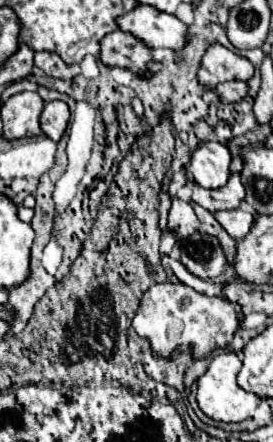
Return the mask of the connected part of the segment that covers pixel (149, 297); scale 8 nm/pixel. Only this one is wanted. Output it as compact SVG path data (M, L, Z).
M154 283L142 297L138 315L134 317L134 329L140 337L148 337L154 353L168 355L178 347L192 347L196 357L204 357L218 347L226 347L232 335L240 329L242 311L238 303L230 303L222 297L208 297L184 283Z

